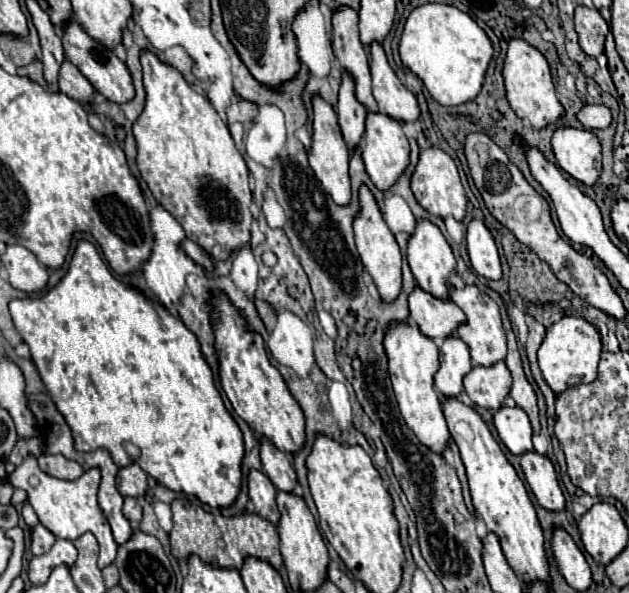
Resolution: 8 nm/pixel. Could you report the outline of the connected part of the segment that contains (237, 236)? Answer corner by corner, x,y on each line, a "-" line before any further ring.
148,49
140,53
142,73
144,73
144,89
146,89
146,105
140,117
132,125
132,133
136,139
136,165
142,179
148,183
152,195
186,231
186,237
198,241
198,245
214,259
228,259
232,249
240,249
240,245
250,243
250,225
252,225
252,193
248,187
248,167
244,157
238,153
234,139
228,131
228,125
220,119
212,103
192,89
192,85
184,79
184,75
172,65
160,61

